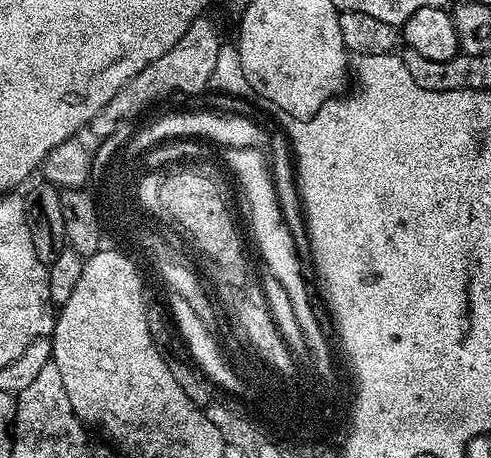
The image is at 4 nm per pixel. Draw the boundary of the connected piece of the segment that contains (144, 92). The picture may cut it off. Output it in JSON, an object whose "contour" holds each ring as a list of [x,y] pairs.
{"contour":[[[209,16],[196,18],[183,32],[183,36],[159,60],[143,68],[107,102],[103,109],[92,118],[89,130],[97,140],[104,140],[119,132],[119,128],[127,121],[133,119],[153,102],[177,91],[185,94],[195,94],[209,86],[211,73],[215,70],[215,60],[219,57],[219,48],[223,45],[223,38],[217,35],[213,22]]]}

